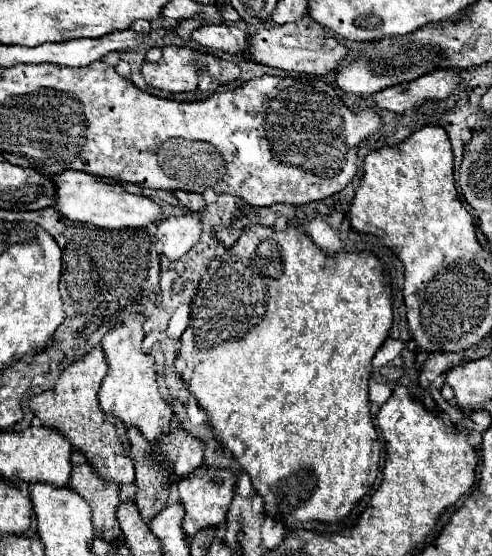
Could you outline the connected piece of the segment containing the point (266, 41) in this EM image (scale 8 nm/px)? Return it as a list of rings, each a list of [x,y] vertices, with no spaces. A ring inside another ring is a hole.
[[[302,17],[296,23],[278,25],[272,29],[258,29],[252,33],[254,39],[254,59],[256,63],[286,69],[286,71],[298,71],[306,75],[326,75],[332,73],[348,55],[348,49],[334,39],[324,27],[318,27],[308,17]]]

